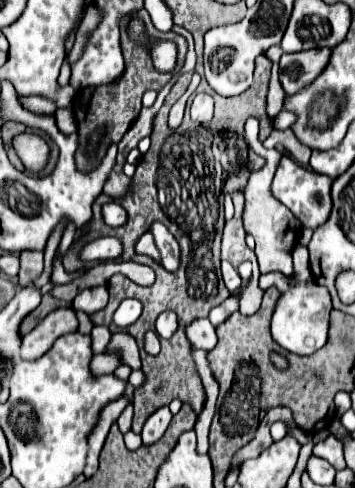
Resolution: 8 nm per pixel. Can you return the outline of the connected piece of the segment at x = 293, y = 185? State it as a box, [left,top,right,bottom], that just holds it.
[270,156,332,228]

